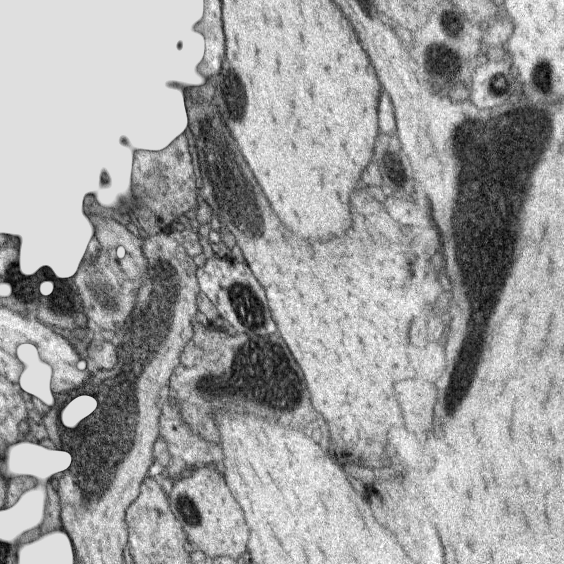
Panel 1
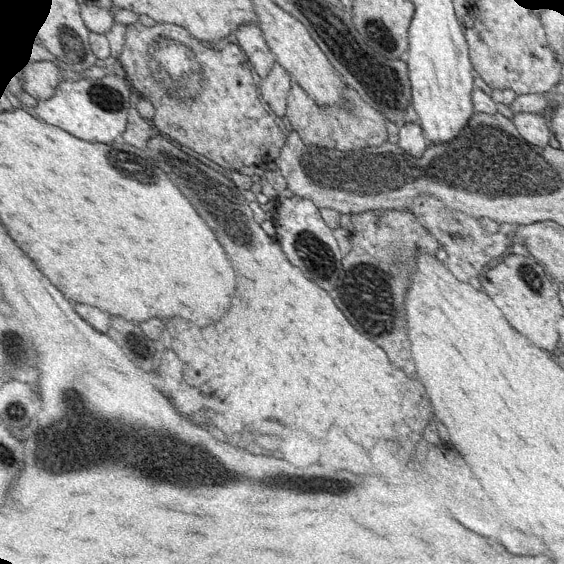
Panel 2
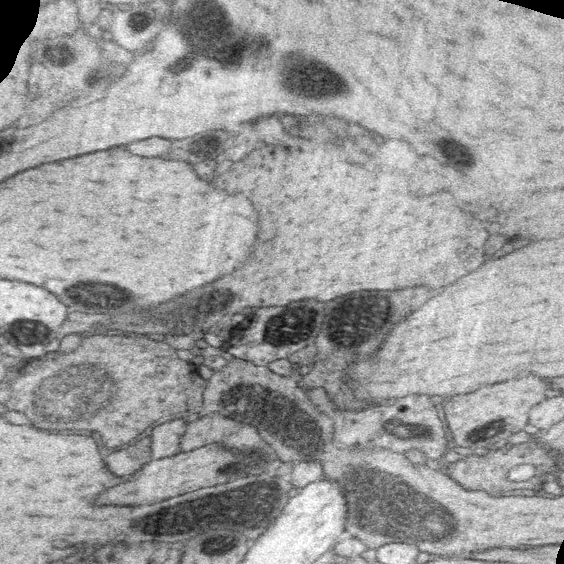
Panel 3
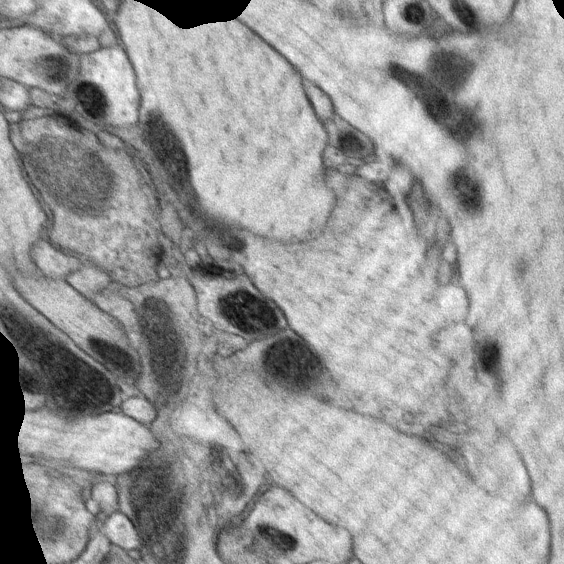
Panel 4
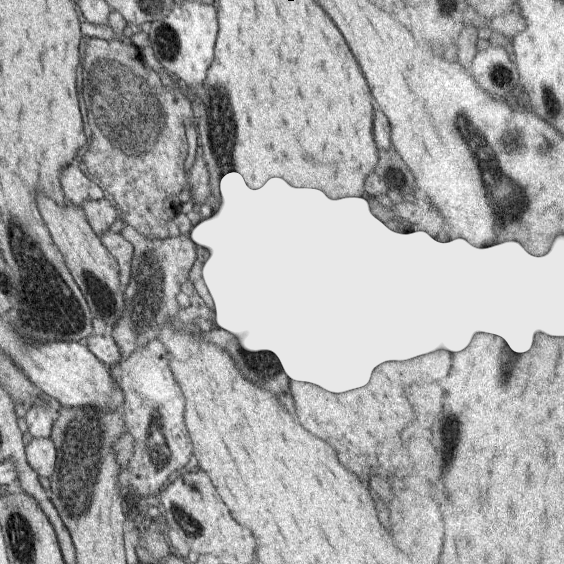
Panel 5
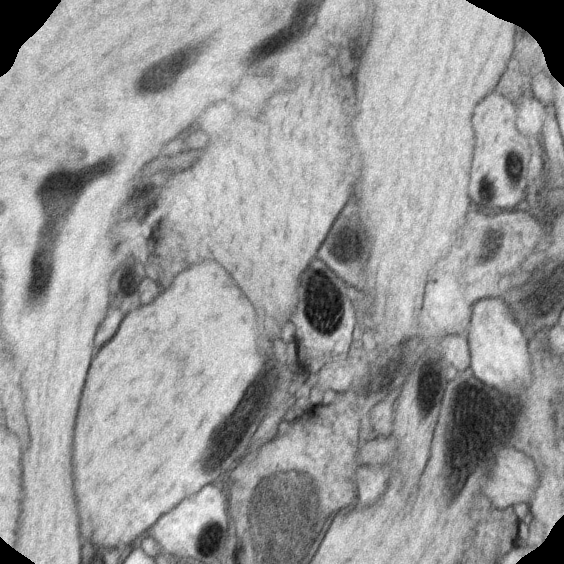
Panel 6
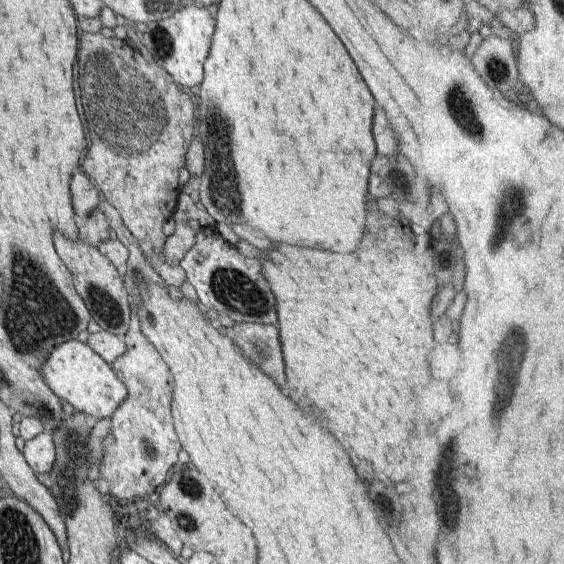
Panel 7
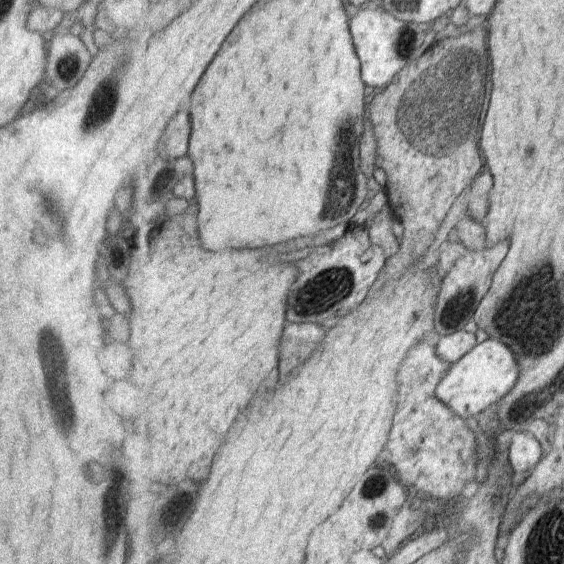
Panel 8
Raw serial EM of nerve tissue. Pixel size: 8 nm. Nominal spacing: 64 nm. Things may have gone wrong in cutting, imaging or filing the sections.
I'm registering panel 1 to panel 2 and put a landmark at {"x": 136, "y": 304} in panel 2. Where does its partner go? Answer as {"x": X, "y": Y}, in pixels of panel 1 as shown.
{"x": 356, "y": 155}

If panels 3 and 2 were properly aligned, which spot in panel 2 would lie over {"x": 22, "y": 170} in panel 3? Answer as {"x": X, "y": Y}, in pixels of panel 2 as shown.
{"x": 5, "y": 222}

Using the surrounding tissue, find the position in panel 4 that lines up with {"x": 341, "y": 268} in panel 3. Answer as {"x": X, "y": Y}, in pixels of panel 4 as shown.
{"x": 327, "y": 322}

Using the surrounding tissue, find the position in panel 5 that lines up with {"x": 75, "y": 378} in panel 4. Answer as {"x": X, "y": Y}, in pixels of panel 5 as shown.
{"x": 54, "y": 298}

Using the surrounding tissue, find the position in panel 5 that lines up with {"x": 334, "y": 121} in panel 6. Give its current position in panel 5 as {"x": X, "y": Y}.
{"x": 351, "y": 437}

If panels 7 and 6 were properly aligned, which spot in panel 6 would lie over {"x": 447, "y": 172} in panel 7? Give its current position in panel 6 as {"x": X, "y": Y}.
{"x": 86, "y": 254}

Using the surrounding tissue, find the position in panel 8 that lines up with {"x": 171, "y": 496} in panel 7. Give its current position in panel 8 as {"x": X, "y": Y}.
{"x": 392, "y": 496}

